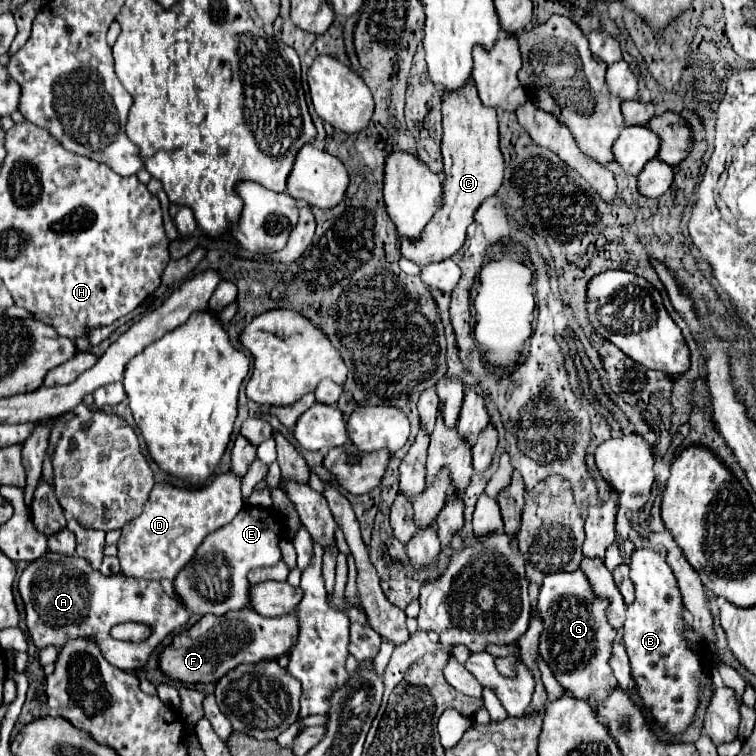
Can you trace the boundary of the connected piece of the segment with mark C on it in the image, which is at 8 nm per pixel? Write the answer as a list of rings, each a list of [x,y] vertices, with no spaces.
[[[473,80],[461,96],[445,94],[443,102],[443,162],[445,162],[445,200],[433,214],[419,240],[401,240],[401,256],[427,266],[451,258],[465,242],[465,232],[473,222],[475,210],[491,198],[503,180],[503,156],[499,152],[499,132],[495,108],[485,108],[477,96]]]

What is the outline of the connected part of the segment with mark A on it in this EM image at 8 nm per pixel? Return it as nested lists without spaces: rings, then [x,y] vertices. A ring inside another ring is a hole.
[[[47,552],[41,560],[31,562],[19,580],[19,592],[25,602],[27,628],[31,632],[31,640],[37,648],[45,648],[49,644],[63,648],[69,638],[89,638],[95,636],[103,656],[121,670],[135,670],[145,664],[147,656],[153,648],[173,632],[179,632],[187,626],[189,612],[171,600],[161,584],[141,584],[141,580],[133,580],[129,576],[103,576],[101,572],[93,572],[85,560],[79,556],[57,556]],[[123,622],[139,622],[151,626],[149,638],[141,642],[125,642],[109,636],[109,630]]]

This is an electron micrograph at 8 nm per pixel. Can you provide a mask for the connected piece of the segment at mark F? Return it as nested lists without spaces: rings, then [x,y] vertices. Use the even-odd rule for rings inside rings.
[[[235,610],[225,616],[205,614],[191,628],[175,634],[173,642],[161,652],[161,672],[183,684],[209,684],[221,680],[229,670],[245,662],[277,660],[291,652],[297,642],[297,616],[287,614],[281,618],[265,618],[255,610]]]

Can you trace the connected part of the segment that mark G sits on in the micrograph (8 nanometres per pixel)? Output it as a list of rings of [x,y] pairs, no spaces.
[[[581,570],[549,574],[541,584],[541,594],[539,594],[539,616],[543,618],[543,632],[539,640],[541,658],[547,662],[553,676],[567,690],[567,694],[579,700],[587,700],[593,708],[599,706],[617,688],[617,680],[609,666],[609,658],[613,654],[611,648],[617,630],[607,620],[607,608],[609,608],[609,600],[595,596],[593,586],[589,584],[587,576]]]

